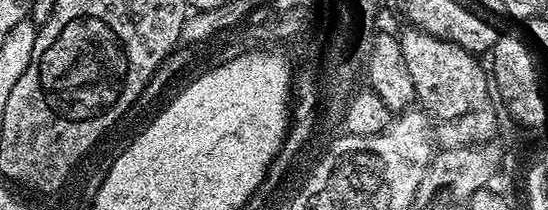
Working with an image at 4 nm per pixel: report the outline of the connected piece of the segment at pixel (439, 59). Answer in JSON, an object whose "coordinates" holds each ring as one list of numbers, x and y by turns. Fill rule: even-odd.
{"coordinates":[[408,27,404,34,399,34,398,40,406,59,406,71,410,71,410,79,414,79,419,108,429,118,437,117,436,121,440,123,469,117,474,124,484,125,484,133,488,136,485,138,493,138,490,136,496,131,496,111,485,66,483,69,473,54,465,53,457,45,434,37,423,29]]}

